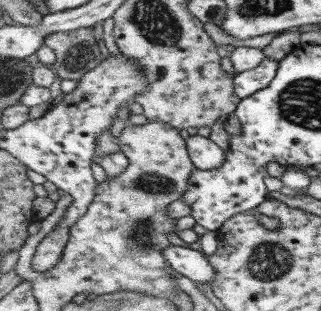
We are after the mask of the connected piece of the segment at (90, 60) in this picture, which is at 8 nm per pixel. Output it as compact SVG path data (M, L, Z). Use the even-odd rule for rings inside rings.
M91 27L47 34L44 44L55 55L55 61L47 65L48 69L55 70L61 80L75 81L93 71L105 59L105 47L101 47L92 31Z

